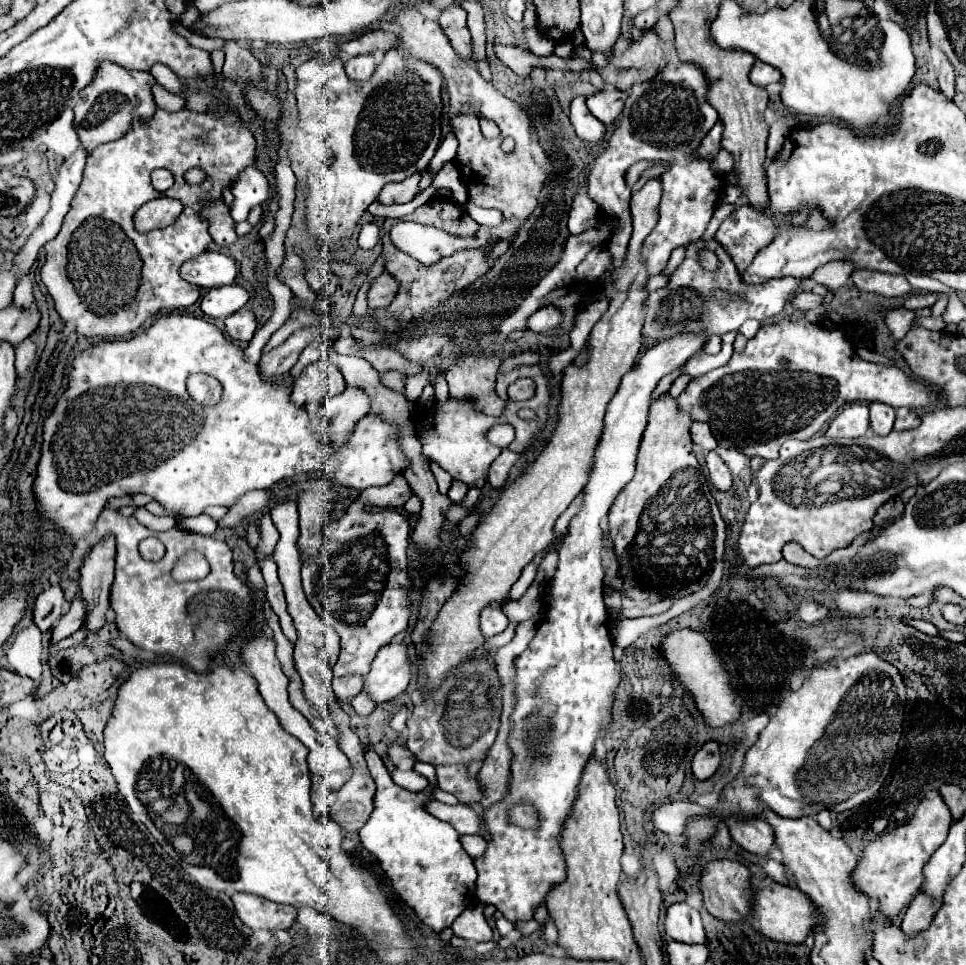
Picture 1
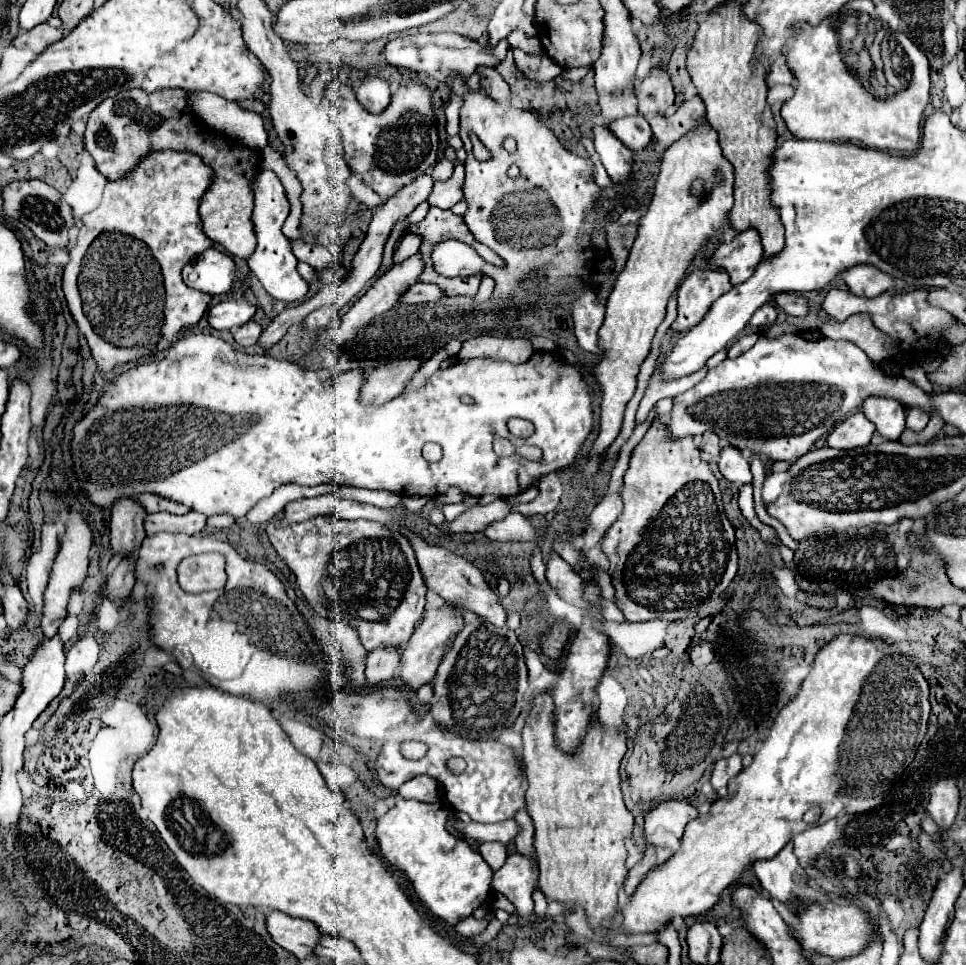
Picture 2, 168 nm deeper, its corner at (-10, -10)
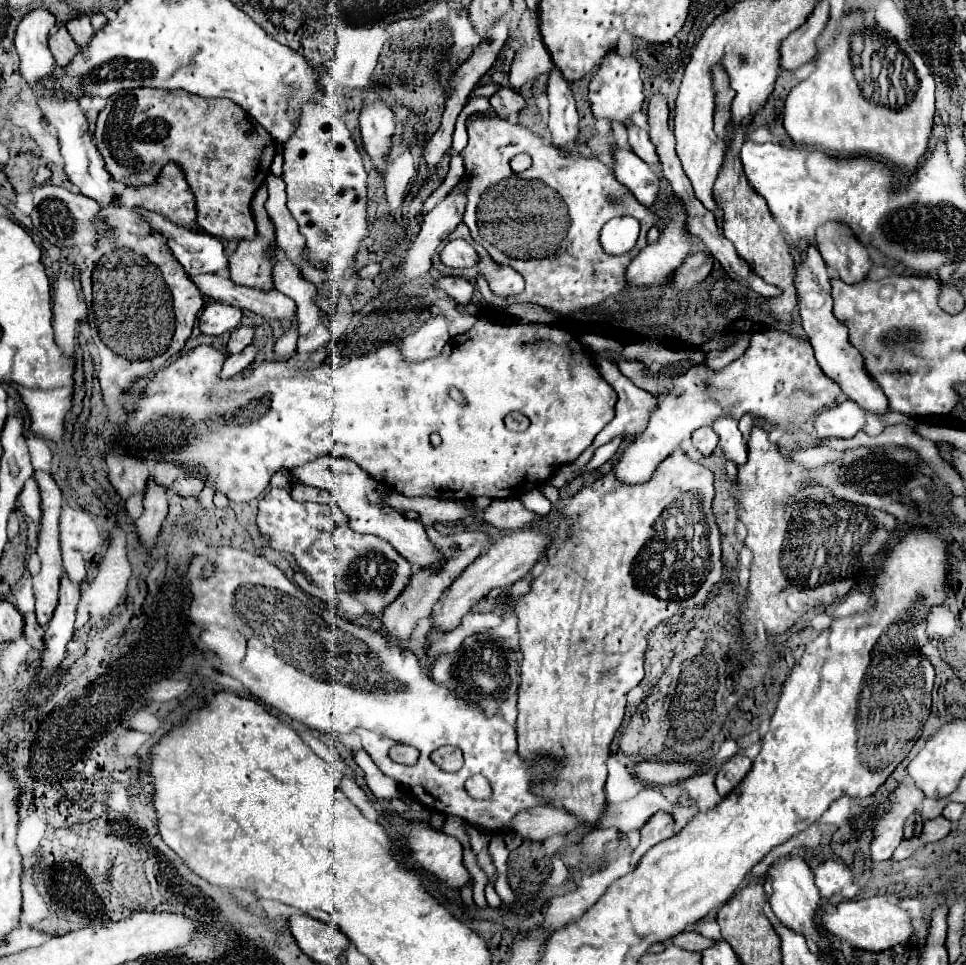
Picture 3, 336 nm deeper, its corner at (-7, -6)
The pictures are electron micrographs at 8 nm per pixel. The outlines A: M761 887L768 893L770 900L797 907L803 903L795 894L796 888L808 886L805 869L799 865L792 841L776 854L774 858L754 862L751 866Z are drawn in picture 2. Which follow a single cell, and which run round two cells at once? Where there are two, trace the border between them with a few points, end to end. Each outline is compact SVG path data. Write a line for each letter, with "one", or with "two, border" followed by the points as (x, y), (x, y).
A: one

